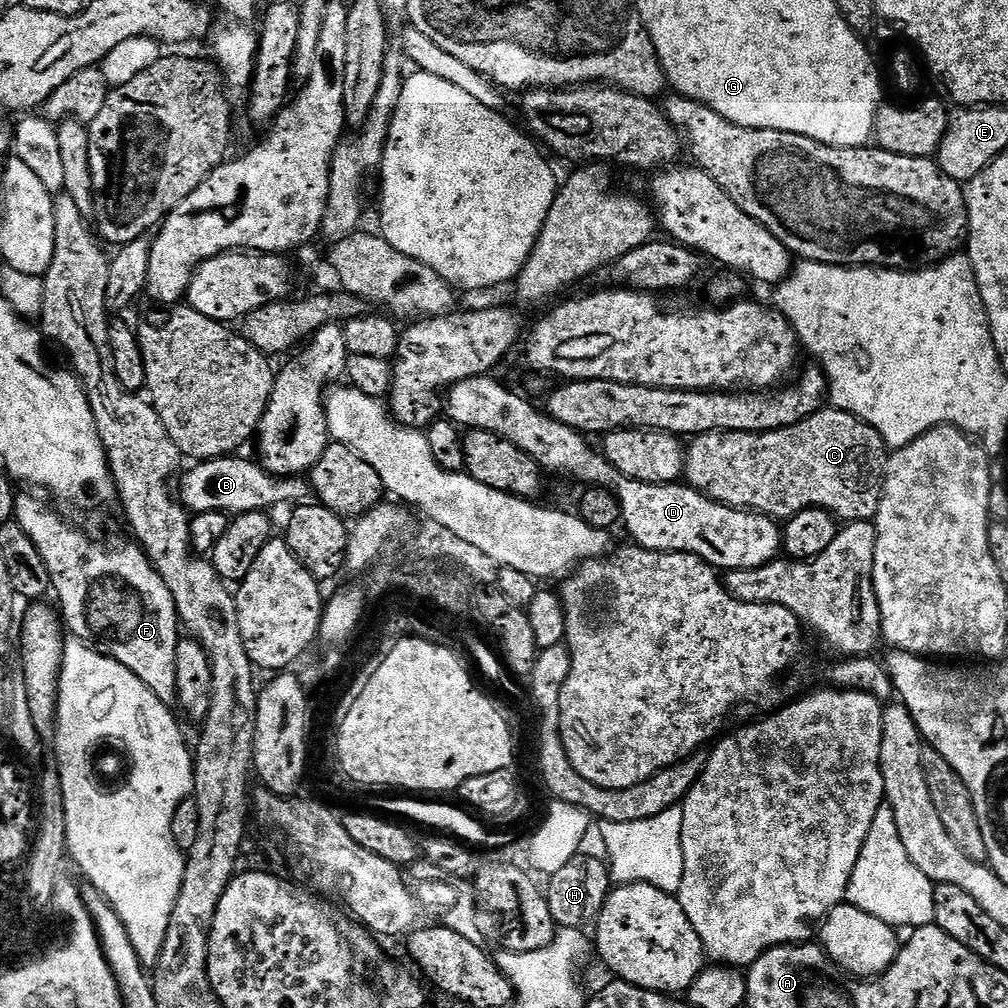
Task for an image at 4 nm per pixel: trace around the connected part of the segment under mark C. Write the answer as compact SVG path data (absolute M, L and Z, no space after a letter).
M828 406L797 424L769 432L708 432L705 436L695 437L686 448L683 479L703 496L720 504L759 512L780 522L807 508L826 510L840 522L871 521L880 505L884 466L889 455L878 430L849 412Z

